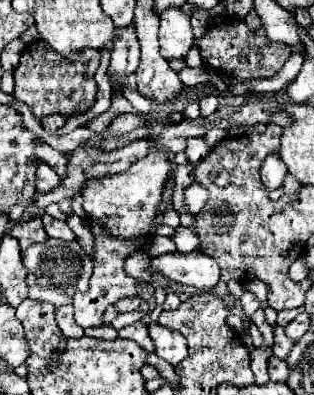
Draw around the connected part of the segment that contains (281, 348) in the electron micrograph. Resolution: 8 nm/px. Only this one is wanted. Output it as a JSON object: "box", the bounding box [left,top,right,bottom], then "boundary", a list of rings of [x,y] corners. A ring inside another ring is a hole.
{"box":[274,325,294,359],"boundary":[[[274,325],[274,355],[280,357],[280,359],[284,359],[292,345],[294,345],[294,341],[290,341],[290,339],[286,337],[284,329],[278,327],[278,325]]]}

